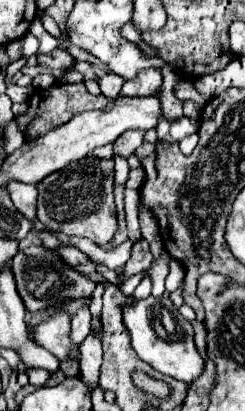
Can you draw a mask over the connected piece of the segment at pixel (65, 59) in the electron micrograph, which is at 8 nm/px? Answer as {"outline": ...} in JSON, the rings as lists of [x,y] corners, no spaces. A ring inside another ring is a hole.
{"outline":[[[53,50],[51,54],[37,54],[39,58],[39,64],[45,64],[49,68],[55,68],[55,70],[73,70],[77,60],[67,52],[67,50]]]}

